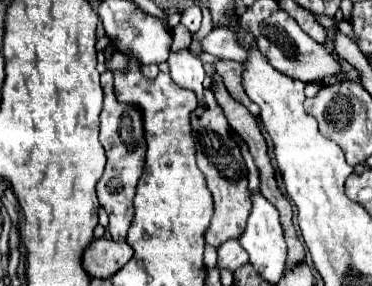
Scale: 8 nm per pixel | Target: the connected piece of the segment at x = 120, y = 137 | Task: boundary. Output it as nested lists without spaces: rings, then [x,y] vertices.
[[[107,70],[101,74],[101,86],[105,90],[105,104],[101,110],[101,130],[99,130],[99,142],[105,148],[107,154],[107,166],[97,182],[97,196],[99,204],[105,208],[109,216],[109,232],[113,240],[125,240],[127,230],[131,226],[133,218],[133,196],[135,186],[139,180],[139,174],[145,166],[145,138],[143,138],[143,126],[141,126],[141,114],[133,106],[123,106],[115,100],[113,94],[113,76]]]

